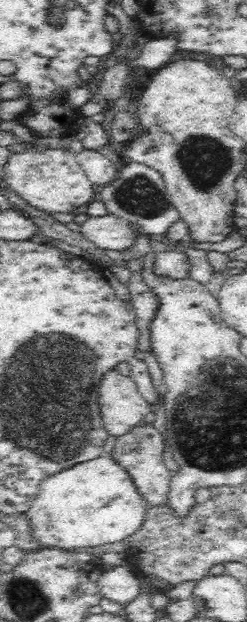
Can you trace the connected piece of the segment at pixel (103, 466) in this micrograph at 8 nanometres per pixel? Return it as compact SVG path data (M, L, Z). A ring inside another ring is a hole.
M101 454L43 479L38 496L24 514L43 547L72 551L125 541L141 527L147 508L127 472L109 455Z

